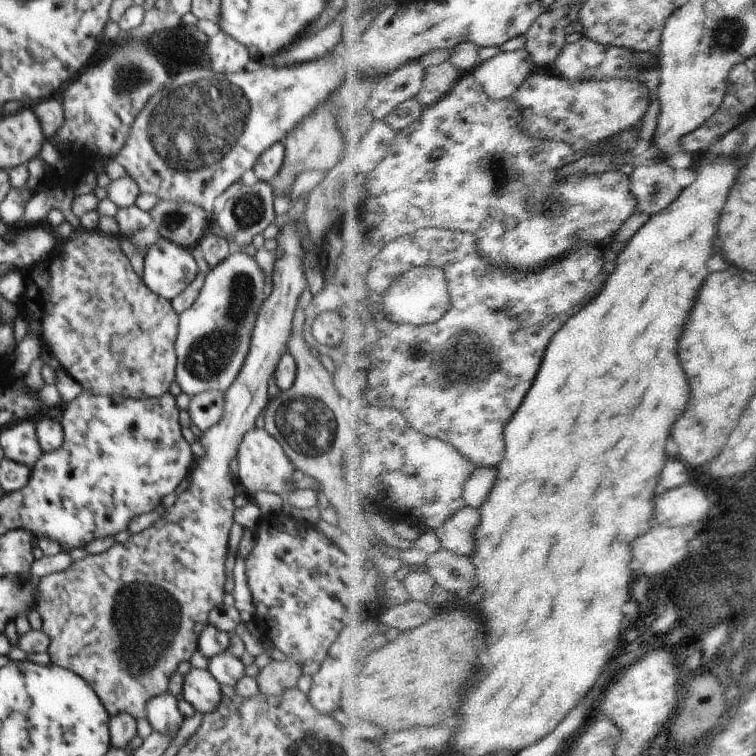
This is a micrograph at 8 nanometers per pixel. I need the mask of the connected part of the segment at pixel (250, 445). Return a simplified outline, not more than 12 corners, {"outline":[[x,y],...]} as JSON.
{"outline":[[266,430],[246,432],[235,457],[250,495],[285,498],[301,476]]}

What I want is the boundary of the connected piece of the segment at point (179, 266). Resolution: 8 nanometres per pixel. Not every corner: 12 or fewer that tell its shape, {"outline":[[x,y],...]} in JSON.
{"outline":[[168,239],[144,256],[143,281],[174,300],[199,273],[188,249]]}

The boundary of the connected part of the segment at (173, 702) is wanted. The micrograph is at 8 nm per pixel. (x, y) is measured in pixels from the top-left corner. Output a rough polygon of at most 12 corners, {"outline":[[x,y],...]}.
{"outline":[[169,692],[146,702],[158,734],[174,739],[185,717]]}

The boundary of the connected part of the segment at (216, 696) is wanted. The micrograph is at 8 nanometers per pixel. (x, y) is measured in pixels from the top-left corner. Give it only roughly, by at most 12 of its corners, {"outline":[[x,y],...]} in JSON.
{"outline":[[193,667],[183,678],[182,696],[205,715],[223,694],[209,670]]}

